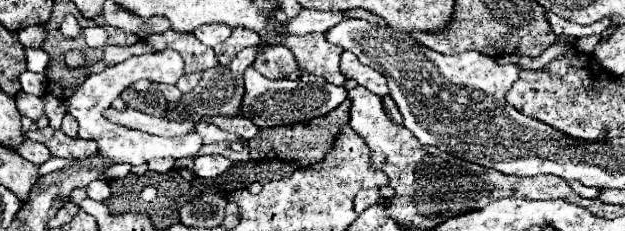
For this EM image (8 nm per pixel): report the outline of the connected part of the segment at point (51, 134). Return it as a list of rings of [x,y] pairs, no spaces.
[[[50,126],[36,132],[28,130],[26,138],[42,142],[44,146],[50,148],[52,156],[58,156],[58,158],[88,158],[88,156],[94,156],[98,150],[94,140],[82,140],[82,138],[74,140],[66,136],[62,130],[52,130]]]

